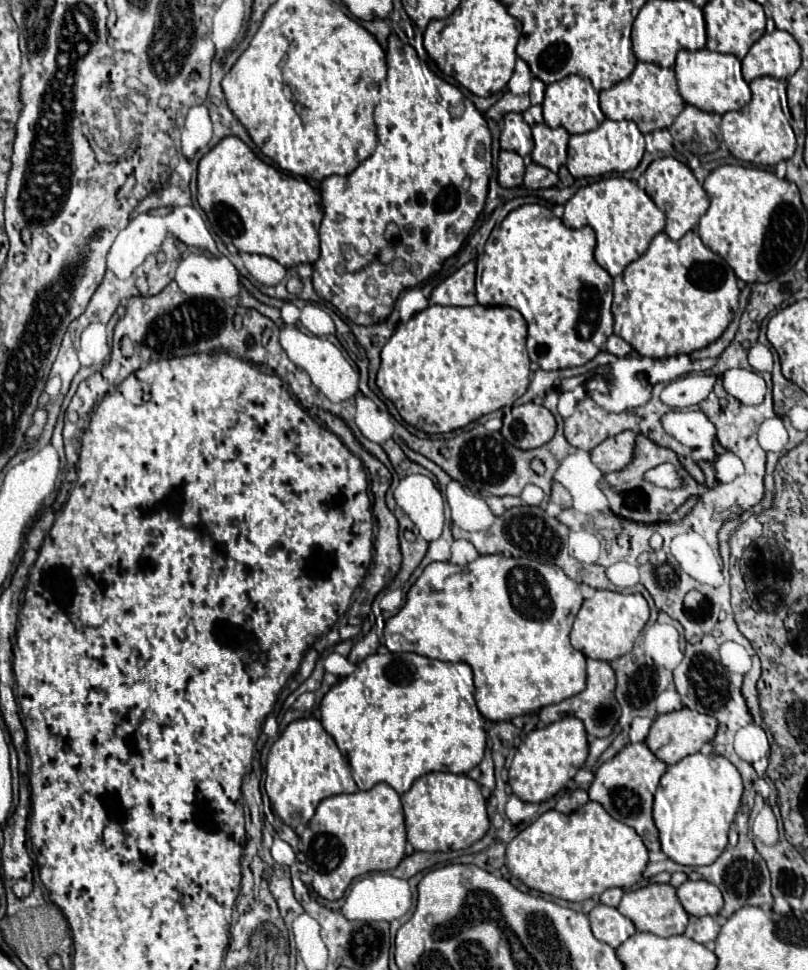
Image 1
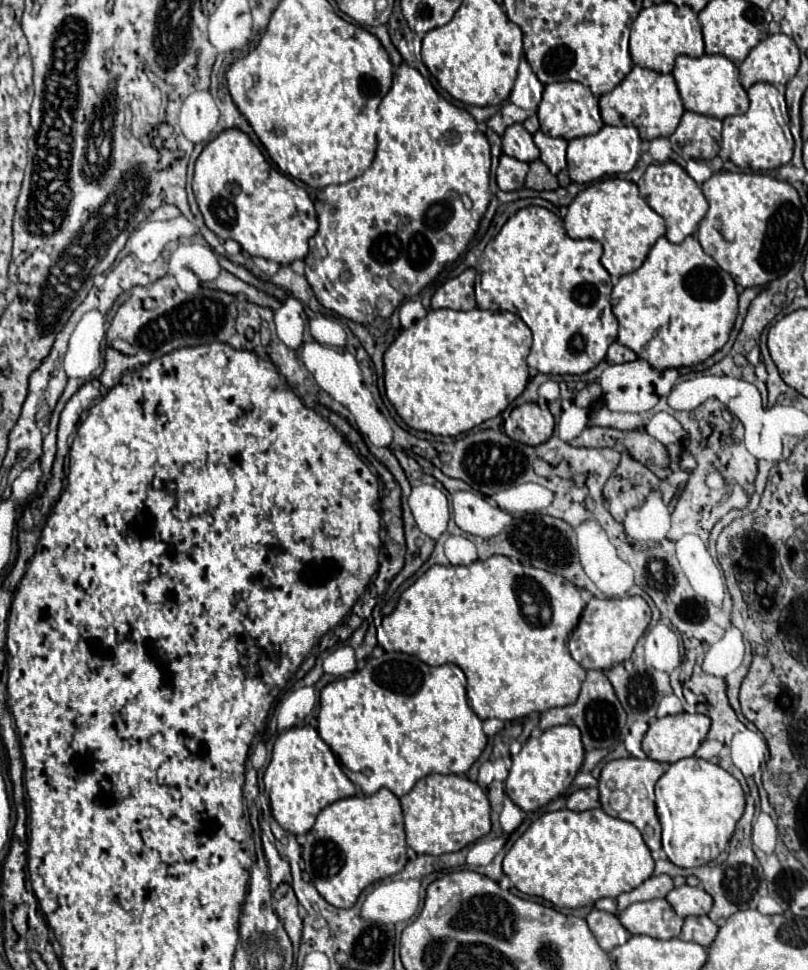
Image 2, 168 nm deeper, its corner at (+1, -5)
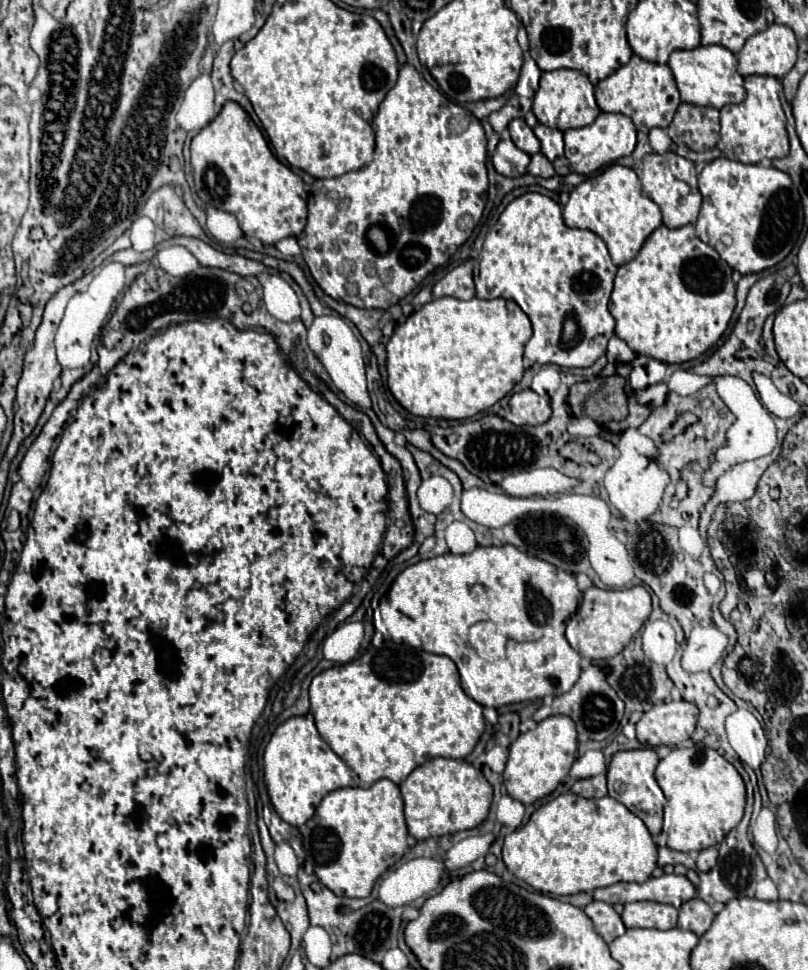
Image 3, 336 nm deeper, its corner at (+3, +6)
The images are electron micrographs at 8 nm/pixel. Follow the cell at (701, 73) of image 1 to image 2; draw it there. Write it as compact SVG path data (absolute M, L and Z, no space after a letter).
M703 54L699 58L679 56L673 68L673 76L677 82L679 94L683 98L683 106L691 112L723 120L731 114L745 114L749 108L747 92L739 84L739 70L725 56L709 56L709 54Z

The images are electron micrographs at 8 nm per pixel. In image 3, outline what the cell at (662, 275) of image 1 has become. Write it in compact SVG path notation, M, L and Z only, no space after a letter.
M693 225L655 229L639 255L621 265L615 275L609 311L617 321L615 333L639 355L663 363L697 359L725 333L735 309L731 267L719 253L695 235Z

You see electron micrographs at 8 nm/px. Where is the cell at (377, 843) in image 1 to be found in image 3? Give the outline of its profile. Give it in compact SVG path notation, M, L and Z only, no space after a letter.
M379 779L373 787L345 787L331 791L323 797L319 807L315 809L312 819L305 823L303 847L315 861L317 879L327 885L339 897L367 897L373 889L377 877L387 871L393 863L397 863L407 849L407 827L403 817L403 799L400 788L389 779Z

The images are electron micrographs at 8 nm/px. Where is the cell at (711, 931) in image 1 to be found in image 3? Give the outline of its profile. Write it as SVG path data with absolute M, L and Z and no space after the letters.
M699 897L683 903L679 909L679 927L693 931L699 937L711 927L713 919L715 919L715 915L713 915L711 907Z

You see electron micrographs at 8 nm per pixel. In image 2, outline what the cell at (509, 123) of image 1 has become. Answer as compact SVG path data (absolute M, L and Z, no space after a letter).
M513 124L505 130L503 152L523 162L533 162L539 158L539 148L535 146L531 134L521 124Z

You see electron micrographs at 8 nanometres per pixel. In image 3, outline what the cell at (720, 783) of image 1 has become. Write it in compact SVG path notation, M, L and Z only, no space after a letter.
M675 747L655 769L655 779L667 800L663 826L667 847L681 853L703 851L725 839L741 821L745 807L745 783L737 769L715 749Z

